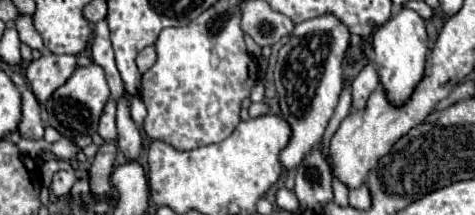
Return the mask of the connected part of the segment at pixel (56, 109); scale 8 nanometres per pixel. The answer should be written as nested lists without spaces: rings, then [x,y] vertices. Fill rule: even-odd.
[[[89,63],[87,67],[77,67],[73,75],[67,79],[67,83],[61,85],[45,103],[45,109],[49,113],[49,125],[55,127],[63,137],[89,135],[95,139],[95,143],[101,143],[97,135],[97,123],[107,99],[109,99],[109,87],[103,69],[95,63]]]

